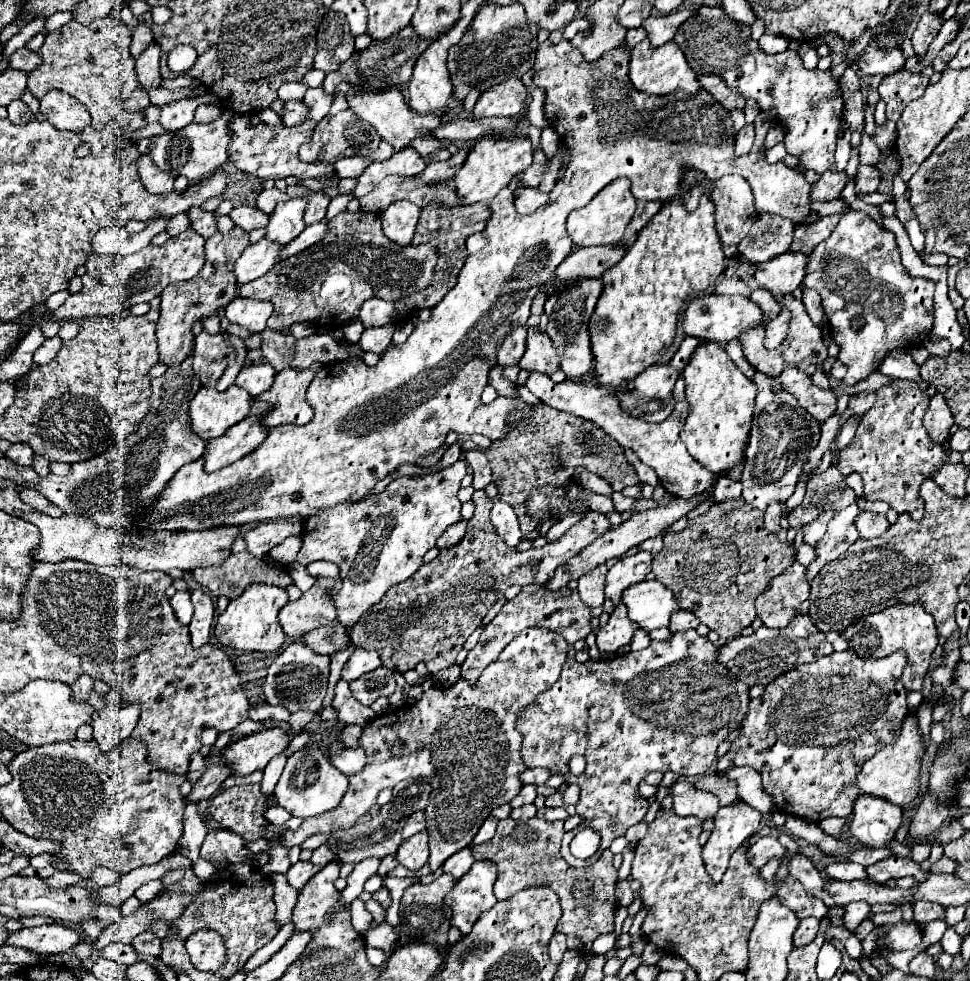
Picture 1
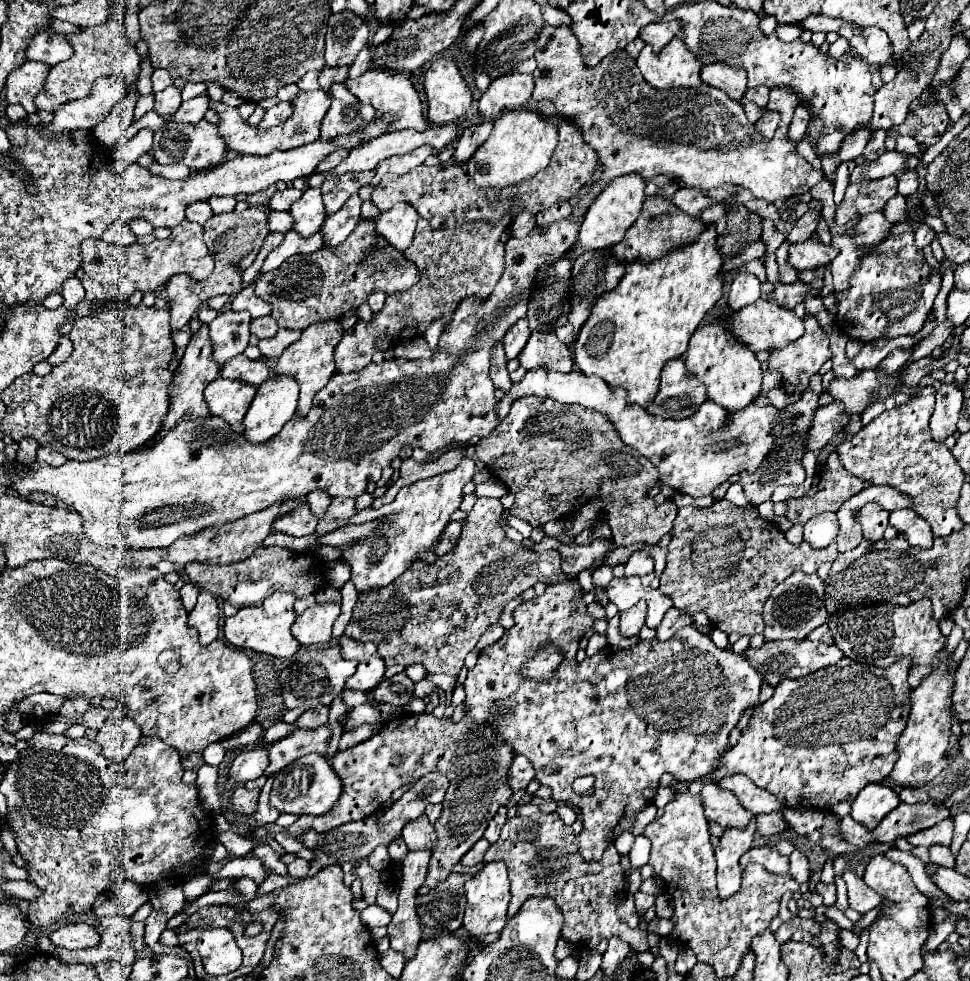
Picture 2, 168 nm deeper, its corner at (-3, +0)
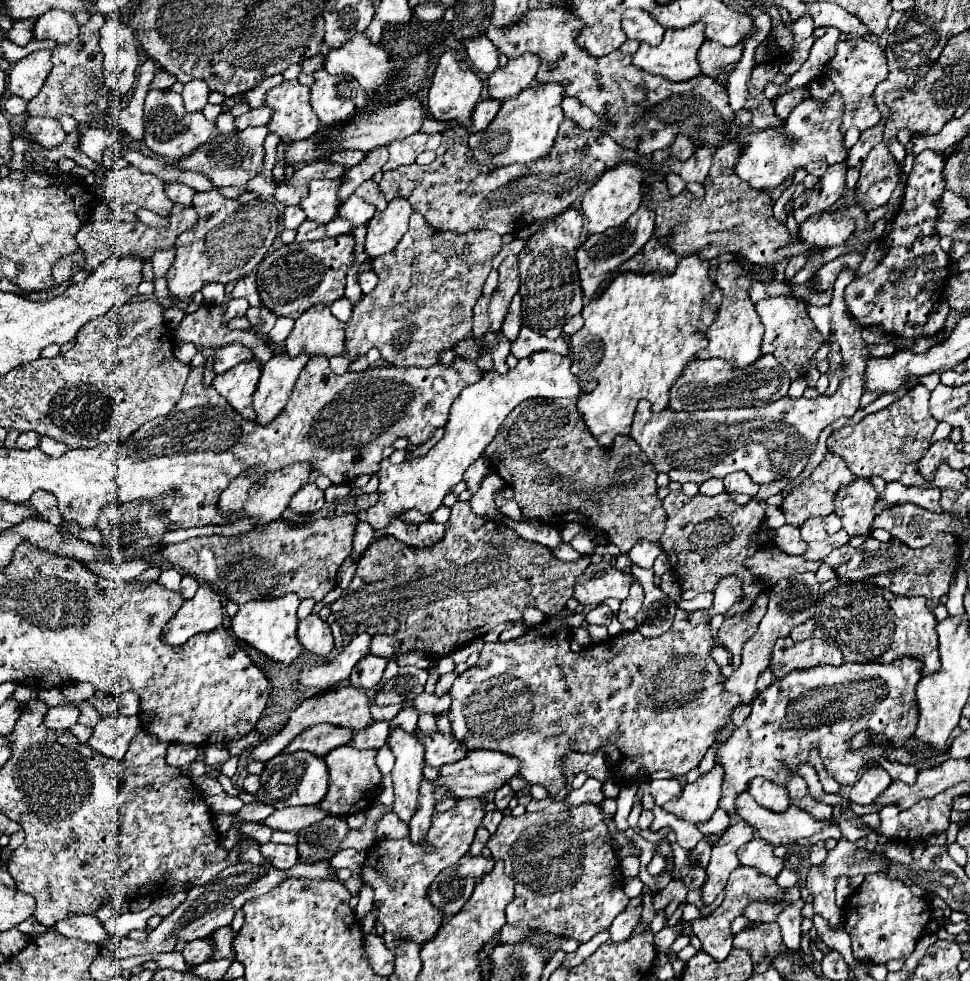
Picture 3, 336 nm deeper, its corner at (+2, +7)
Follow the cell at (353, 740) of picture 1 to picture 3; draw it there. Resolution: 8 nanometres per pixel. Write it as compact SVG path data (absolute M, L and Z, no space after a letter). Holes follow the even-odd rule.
M373 721L369 729L353 731L351 745L357 749L379 749L389 735L389 723L387 721Z

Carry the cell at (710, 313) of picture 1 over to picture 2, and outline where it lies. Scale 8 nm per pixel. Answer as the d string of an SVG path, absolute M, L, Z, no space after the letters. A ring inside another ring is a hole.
M762 298L756 300L754 304L742 308L742 310L732 312L728 316L728 320L726 320L726 326L728 326L728 330L738 340L742 340L744 344L748 344L752 348L752 352L762 352L762 350L774 352L774 350L782 350L790 342L798 340L804 334L804 320L800 320L792 310L780 308L778 304L766 302Z

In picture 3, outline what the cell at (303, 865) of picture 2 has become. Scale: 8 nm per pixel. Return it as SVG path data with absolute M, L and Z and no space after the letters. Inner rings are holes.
M265 843L261 845L261 853L271 859L271 865L285 871L297 863L297 847L295 845L275 845Z

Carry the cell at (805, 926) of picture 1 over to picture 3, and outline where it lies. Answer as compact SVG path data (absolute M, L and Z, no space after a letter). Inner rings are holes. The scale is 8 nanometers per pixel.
M795 901L795 903L787 905L787 907L781 911L781 915L777 917L777 923L779 923L779 927L781 927L781 935L783 935L783 943L785 943L789 949L799 949L801 921L803 921L801 907L803 907L803 901Z

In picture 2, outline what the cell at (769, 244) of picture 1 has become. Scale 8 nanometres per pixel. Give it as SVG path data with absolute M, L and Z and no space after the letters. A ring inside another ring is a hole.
M812 199L808 212L794 224L792 232L788 234L788 242L790 244L800 244L802 240L806 240L806 236L812 236L818 228L820 216L822 216L822 202Z

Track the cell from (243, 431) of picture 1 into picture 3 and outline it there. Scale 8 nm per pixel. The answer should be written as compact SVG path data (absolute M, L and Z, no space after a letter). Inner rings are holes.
M273 355L263 365L261 379L253 395L253 409L257 413L259 425L269 425L285 409L293 385L307 361L309 361L307 355L295 359L287 355Z

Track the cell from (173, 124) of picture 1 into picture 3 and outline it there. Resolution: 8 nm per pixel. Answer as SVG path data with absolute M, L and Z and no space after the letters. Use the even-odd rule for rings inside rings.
M195 79L185 83L185 89L181 93L183 97L183 105L185 111L193 113L193 111L201 111L207 105L207 97L209 97L209 87L203 79Z

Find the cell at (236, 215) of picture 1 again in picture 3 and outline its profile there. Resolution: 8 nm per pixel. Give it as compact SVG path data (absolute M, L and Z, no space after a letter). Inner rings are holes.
M285 207L285 213L283 213L285 229L297 229L303 221L305 221L305 213L301 211L301 207Z

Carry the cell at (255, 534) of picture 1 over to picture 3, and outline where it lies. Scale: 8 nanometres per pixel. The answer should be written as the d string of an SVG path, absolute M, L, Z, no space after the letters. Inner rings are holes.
M305 483L293 497L291 497L291 503L289 503L289 509L293 513L299 513L299 515L311 515L315 511L319 511L325 503L325 497L323 497L323 491L317 489L313 483Z

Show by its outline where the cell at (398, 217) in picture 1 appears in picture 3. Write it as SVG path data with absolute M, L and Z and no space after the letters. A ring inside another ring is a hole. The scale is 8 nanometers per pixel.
M403 197L389 201L387 209L377 213L369 221L365 253L371 259L389 253L401 241L401 237L407 233L407 223L409 223L411 213L413 213L413 209L411 209L409 201L405 201Z

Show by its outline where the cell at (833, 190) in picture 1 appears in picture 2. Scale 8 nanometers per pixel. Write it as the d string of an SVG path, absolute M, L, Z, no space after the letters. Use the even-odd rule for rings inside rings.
M898 150L884 152L874 162L856 166L852 176L850 176L850 184L858 182L858 180L864 180L864 178L874 178L876 180L876 178L884 178L884 176L890 176L890 174L898 174L906 166L908 158L910 158L910 154L906 154L906 152L898 152Z

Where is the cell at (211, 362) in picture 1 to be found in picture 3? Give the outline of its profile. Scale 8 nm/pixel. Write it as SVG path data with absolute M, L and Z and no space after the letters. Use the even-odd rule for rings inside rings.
M231 299L227 303L227 309L225 309L225 315L223 315L223 321L229 323L233 317L245 317L249 309L249 303L245 299Z

